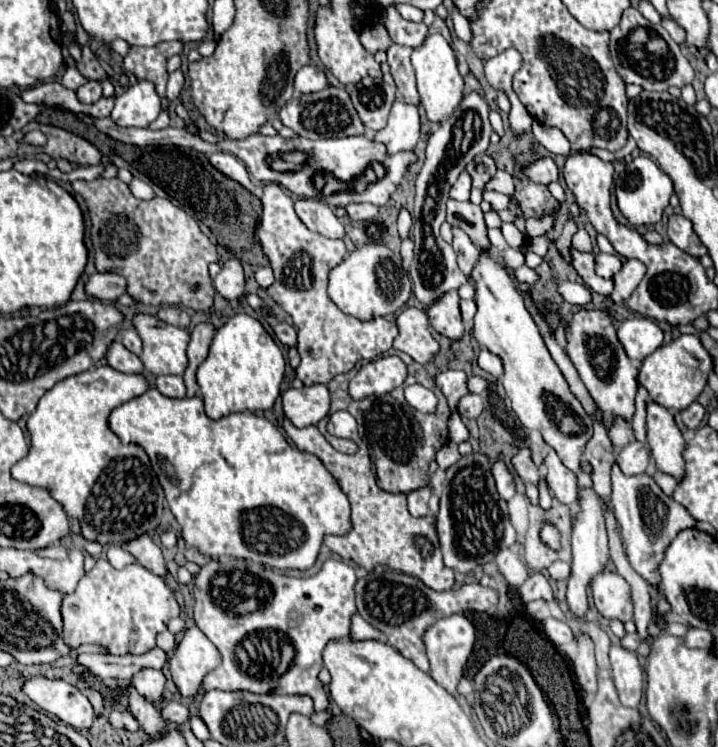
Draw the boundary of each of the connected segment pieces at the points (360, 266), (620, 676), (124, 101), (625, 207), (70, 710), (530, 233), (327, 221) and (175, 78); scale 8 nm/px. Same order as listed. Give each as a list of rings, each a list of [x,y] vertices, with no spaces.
[[[364,244],[330,270],[328,296],[344,314],[358,320],[374,320],[402,310],[410,298],[410,278],[402,268],[402,258],[390,248],[380,244]]]
[[[614,644],[610,650],[612,678],[622,706],[636,708],[642,698],[642,668],[634,652]]]
[[[138,82],[124,90],[116,98],[116,106],[110,114],[110,118],[118,126],[134,126],[134,128],[146,128],[150,122],[158,118],[162,112],[160,98],[150,82]]]
[[[646,156],[632,160],[626,166],[626,172],[616,178],[616,202],[622,216],[632,226],[652,226],[662,220],[662,214],[672,196],[672,180],[658,168],[658,164]]]
[[[32,676],[22,684],[22,692],[40,706],[40,710],[60,718],[76,730],[90,728],[94,710],[88,698],[72,684],[46,676]]]
[[[528,218],[526,220],[526,232],[524,234],[526,234],[526,238],[538,238],[538,236],[550,232],[552,226],[554,226],[554,218],[548,218],[548,222],[536,220],[536,218]]]
[[[296,198],[294,210],[310,230],[320,232],[328,238],[344,238],[344,226],[326,202],[320,202],[316,198]]]
[[[176,70],[169,74],[169,78],[166,85],[166,96],[170,98],[170,102],[174,102],[178,98],[180,92],[182,91],[185,83],[184,74],[182,70]]]

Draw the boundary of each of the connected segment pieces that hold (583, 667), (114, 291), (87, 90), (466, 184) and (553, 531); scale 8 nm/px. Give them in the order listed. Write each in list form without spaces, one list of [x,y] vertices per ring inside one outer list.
[[[588,634],[578,636],[578,654],[574,658],[574,672],[586,696],[592,696],[596,690],[596,660],[594,660],[594,642]]]
[[[94,272],[90,276],[90,280],[86,282],[86,294],[94,296],[98,300],[108,300],[108,302],[116,302],[118,296],[122,296],[126,292],[126,282],[120,274],[100,274]]]
[[[88,80],[86,84],[82,84],[78,90],[76,90],[76,96],[82,104],[94,104],[102,98],[102,86],[100,82],[96,80]]]
[[[462,172],[460,176],[458,176],[458,180],[454,182],[454,186],[450,188],[450,192],[448,192],[448,196],[450,198],[454,198],[454,200],[468,200],[468,196],[470,196],[470,176],[466,174],[466,172]]]
[[[546,522],[544,526],[542,526],[542,530],[540,530],[540,540],[548,546],[548,548],[552,548],[552,550],[560,550],[562,546],[560,546],[560,532],[558,532],[558,528],[554,526],[554,524],[550,524],[550,522]]]

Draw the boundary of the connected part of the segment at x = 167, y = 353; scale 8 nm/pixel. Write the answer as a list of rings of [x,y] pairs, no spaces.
[[[136,314],[134,328],[142,338],[142,364],[146,372],[160,374],[182,374],[188,364],[186,346],[190,340],[188,330],[166,324],[150,314]]]

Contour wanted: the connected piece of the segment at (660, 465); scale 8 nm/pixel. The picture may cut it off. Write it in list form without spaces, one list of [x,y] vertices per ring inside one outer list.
[[[648,402],[646,432],[656,472],[668,474],[676,482],[680,482],[684,478],[682,452],[686,450],[686,440],[674,422],[674,416],[664,406]]]

